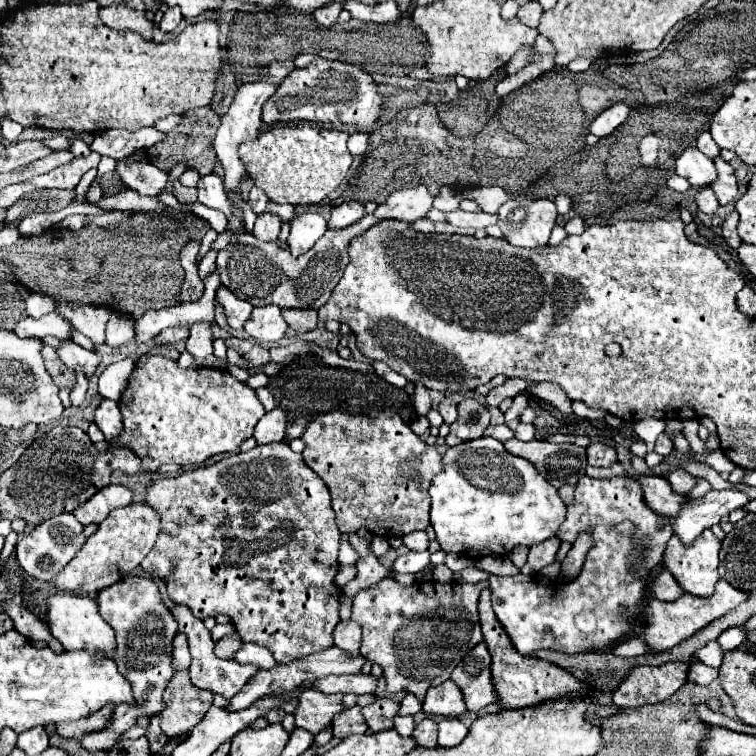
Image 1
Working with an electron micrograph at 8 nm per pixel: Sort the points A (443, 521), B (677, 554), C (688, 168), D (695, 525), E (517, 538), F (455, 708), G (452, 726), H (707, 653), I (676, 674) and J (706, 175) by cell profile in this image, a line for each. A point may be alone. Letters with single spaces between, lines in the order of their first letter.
A E
B
C J
D
F
G
H
I

